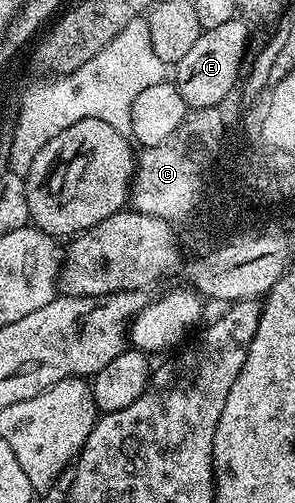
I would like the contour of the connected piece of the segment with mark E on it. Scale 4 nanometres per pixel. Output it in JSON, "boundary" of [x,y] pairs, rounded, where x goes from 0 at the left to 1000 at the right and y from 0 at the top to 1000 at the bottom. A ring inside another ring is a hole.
{"boundary":[[[817,32],[759,40],[759,48],[732,56],[688,60],[678,80],[664,80],[664,87],[651,87],[651,95],[624,111],[610,111],[603,123],[586,125],[583,161],[644,219],[749,213],[753,201],[790,183],[793,169],[810,169],[807,145],[820,139],[820,113],[831,111],[834,89],[847,83],[847,58],[854,58],[851,46]]]}

